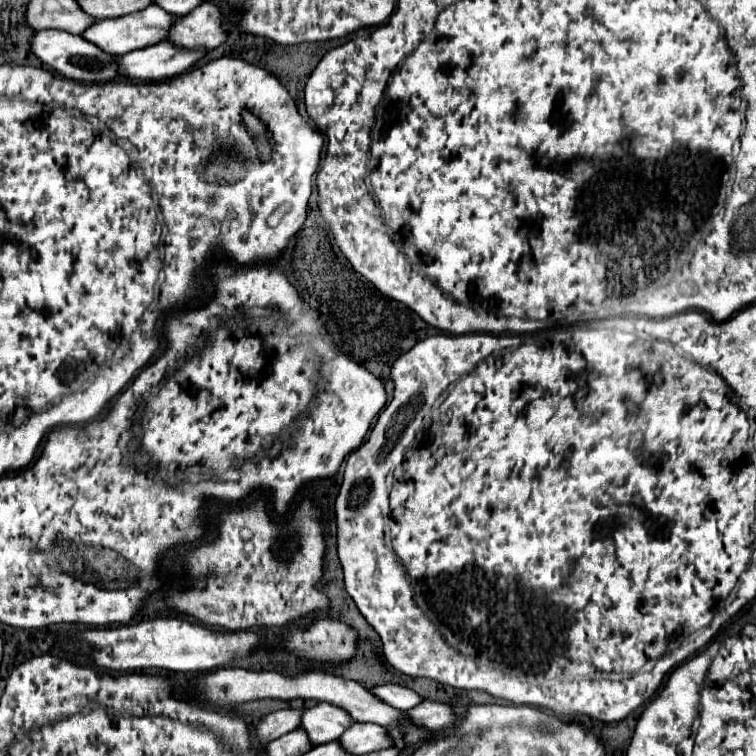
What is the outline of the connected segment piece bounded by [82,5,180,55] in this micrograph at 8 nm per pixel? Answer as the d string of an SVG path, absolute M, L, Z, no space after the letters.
M146 7L146 11L140 11L136 15L126 15L122 19L104 19L94 23L92 27L88 27L88 31L82 33L84 39L92 41L94 45L98 45L102 51L106 53L114 53L114 55L124 55L128 51L134 49L144 49L150 45L156 45L158 41L164 41L170 27L180 19L180 15L168 13L162 7Z

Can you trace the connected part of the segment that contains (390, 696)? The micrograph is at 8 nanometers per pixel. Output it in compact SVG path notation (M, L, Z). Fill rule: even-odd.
M390 683L388 685L378 685L372 691L384 703L390 703L392 707L402 709L402 711L408 711L408 709L412 709L412 707L416 707L424 701L416 691L412 691L408 687L400 687L400 685L390 685Z

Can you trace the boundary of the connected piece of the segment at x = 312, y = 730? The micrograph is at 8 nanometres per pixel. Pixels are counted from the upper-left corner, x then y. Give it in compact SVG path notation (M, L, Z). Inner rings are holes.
M318 703L304 709L300 727L310 735L314 745L322 745L338 739L352 725L352 717L342 707L330 703Z

